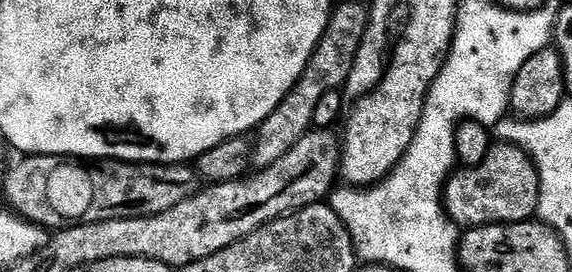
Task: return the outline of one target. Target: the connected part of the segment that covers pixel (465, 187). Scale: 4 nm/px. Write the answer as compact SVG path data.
M505 141L493 144L488 157L474 166L463 166L446 180L444 206L459 228L487 227L490 223L523 223L538 211L538 169L520 147Z

